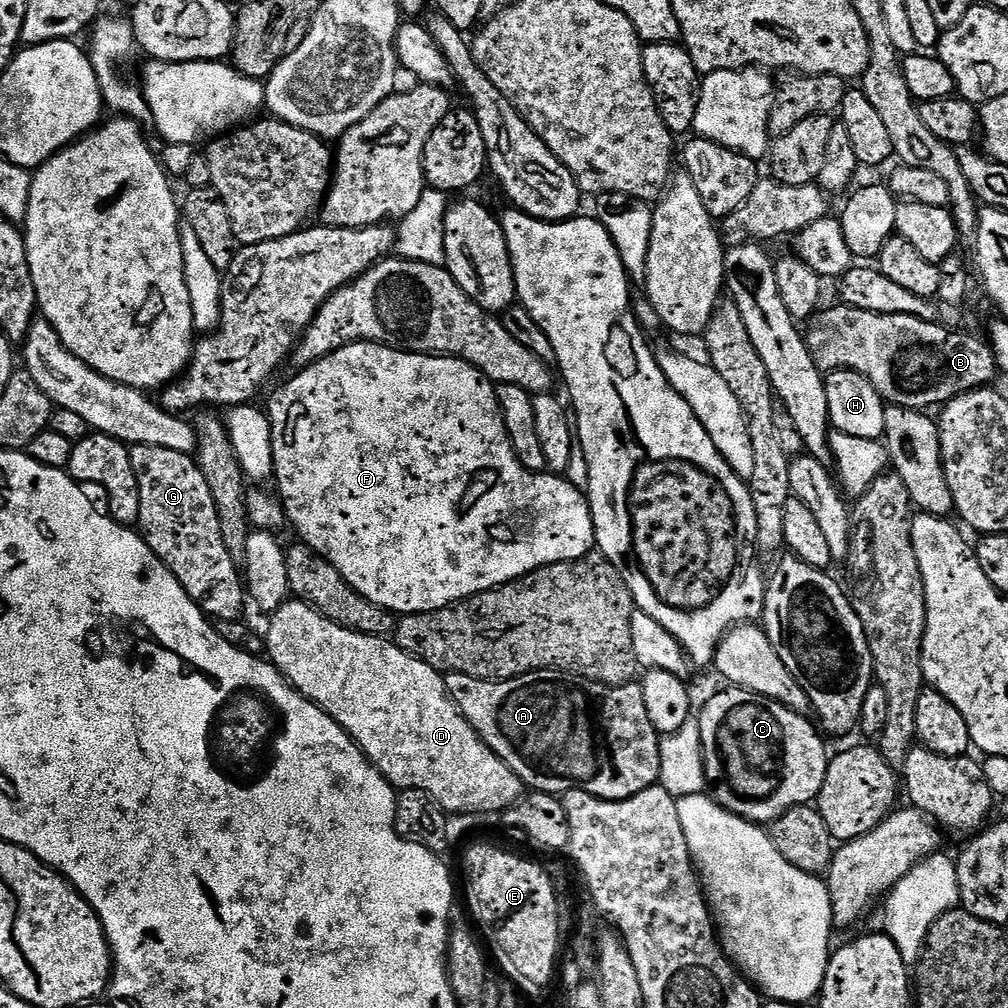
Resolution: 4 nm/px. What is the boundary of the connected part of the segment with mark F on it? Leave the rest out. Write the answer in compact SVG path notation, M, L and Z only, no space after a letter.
M359 340L357 344L348 344L345 348L339 348L336 352L330 353L326 358L316 360L307 365L289 384L284 384L272 396L272 401L266 405L269 420L272 421L272 466L274 469L274 485L280 493L278 499L284 505L284 515L289 525L296 527L296 532L301 541L313 548L320 557L334 566L338 574L352 589L358 594L362 594L370 602L374 602L379 608L385 608L387 612L393 614L407 614L409 612L433 612L442 610L446 606L456 604L459 600L468 600L476 596L479 592L485 592L491 588L501 588L503 584L515 582L520 576L525 576L527 572L538 570L547 564L557 564L567 560L581 560L583 556L589 555L593 551L596 542L596 531L592 525L592 511L588 509L588 497L583 491L580 492L571 484L564 480L563 475L549 474L547 471L529 472L522 466L519 456L516 455L514 446L508 437L508 431L504 425L504 415L500 413L500 403L496 397L496 384L489 380L483 372L478 371L473 364L468 364L465 360L458 360L455 356L437 356L435 354L425 354L423 352L404 352L400 348L391 348L379 342L371 340Z

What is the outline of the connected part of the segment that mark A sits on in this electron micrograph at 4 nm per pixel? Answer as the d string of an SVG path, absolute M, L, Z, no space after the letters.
M449 672L444 684L460 712L490 751L529 789L563 794L577 788L603 800L625 800L653 787L660 779L661 737L646 714L644 689L639 683L600 684L567 672L531 672L513 680L475 680Z

